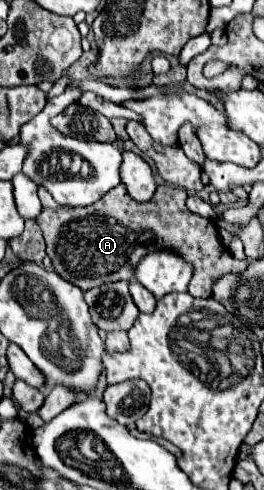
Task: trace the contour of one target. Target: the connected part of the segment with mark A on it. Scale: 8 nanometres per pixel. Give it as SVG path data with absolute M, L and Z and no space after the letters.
M122 183L88 207L60 205L44 187L38 189L38 197L42 201L42 213L36 217L36 223L42 227L46 253L56 273L82 291L112 281L130 281L138 261L160 249L172 249L178 257L192 263L194 275L188 293L200 299L210 297L212 283L218 277L246 269L246 261L234 259L220 241L216 221L200 217L186 207L188 193L180 187L158 185L148 203L136 203Z

